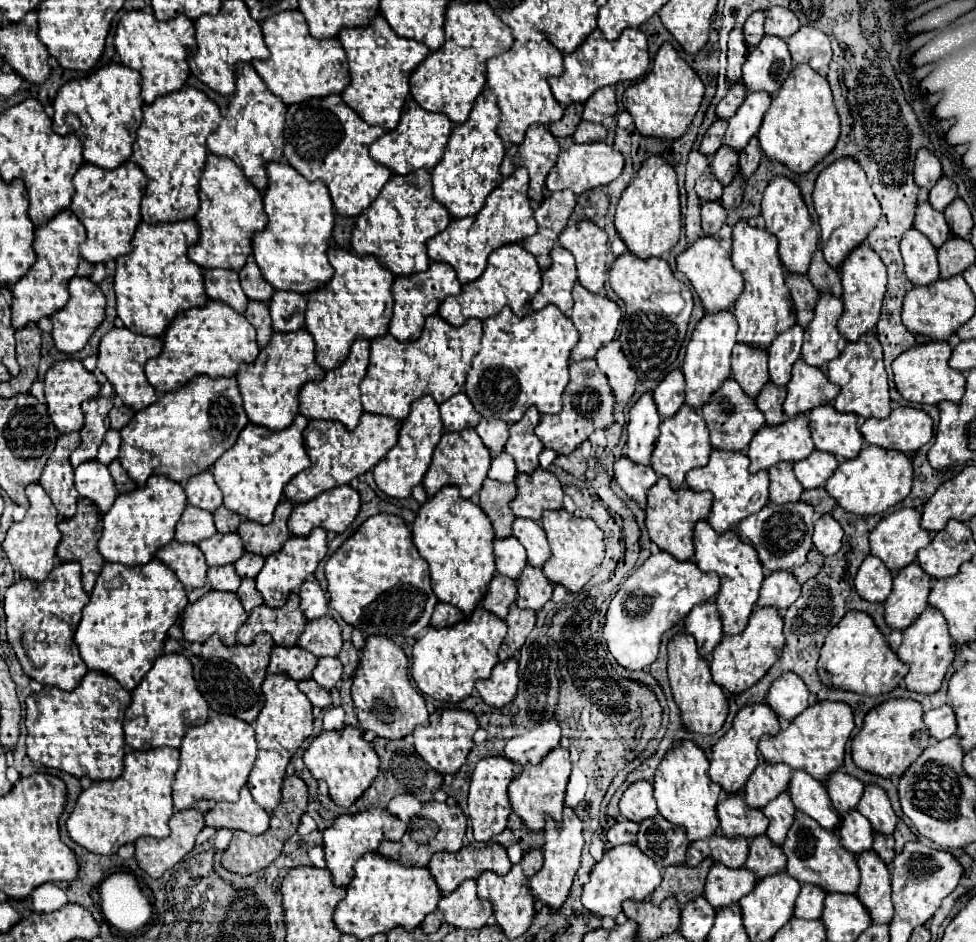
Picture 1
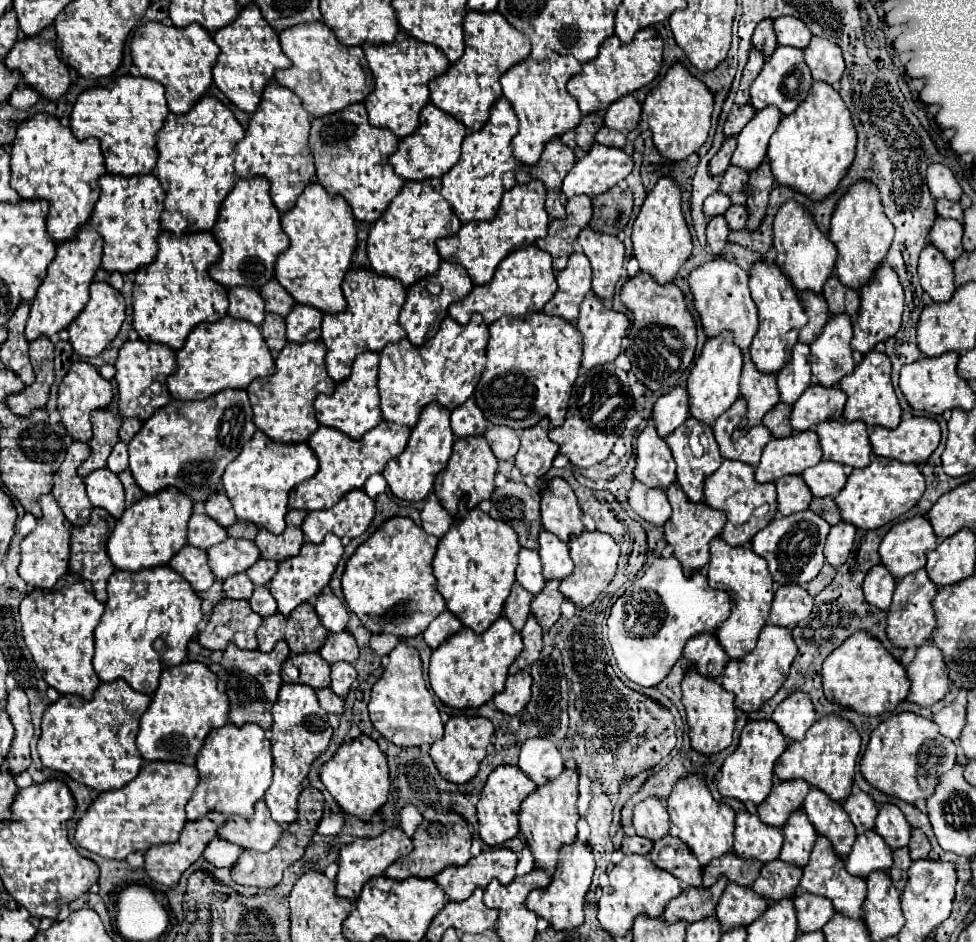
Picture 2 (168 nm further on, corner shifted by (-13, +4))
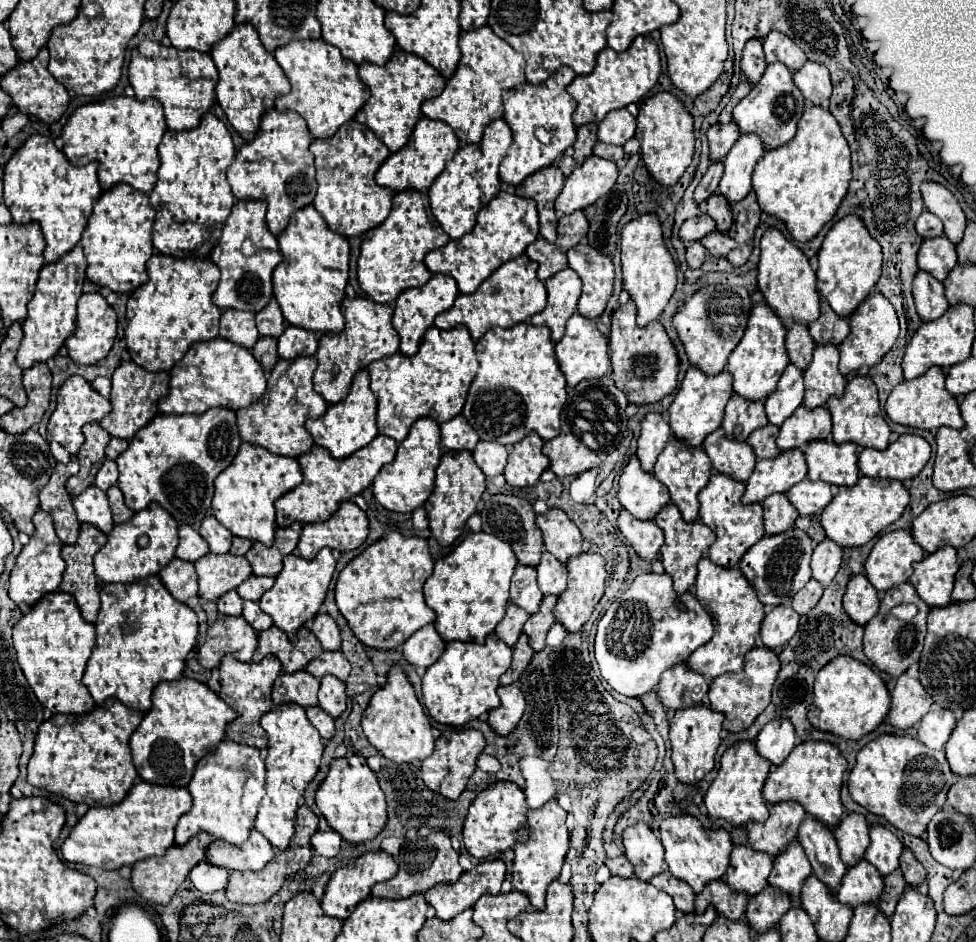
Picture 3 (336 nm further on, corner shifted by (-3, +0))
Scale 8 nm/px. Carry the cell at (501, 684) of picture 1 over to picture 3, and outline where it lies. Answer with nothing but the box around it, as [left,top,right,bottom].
[488,684,526,736]

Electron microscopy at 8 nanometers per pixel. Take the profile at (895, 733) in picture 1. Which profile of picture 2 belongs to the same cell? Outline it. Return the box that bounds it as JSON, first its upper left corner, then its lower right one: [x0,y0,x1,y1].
[860,712,956,804]

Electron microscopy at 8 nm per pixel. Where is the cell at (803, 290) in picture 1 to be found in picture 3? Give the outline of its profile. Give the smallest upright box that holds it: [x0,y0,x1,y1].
[786,324,816,372]

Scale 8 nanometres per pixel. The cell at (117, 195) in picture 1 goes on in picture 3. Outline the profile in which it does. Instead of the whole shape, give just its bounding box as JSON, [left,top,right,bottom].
[80,184,154,292]

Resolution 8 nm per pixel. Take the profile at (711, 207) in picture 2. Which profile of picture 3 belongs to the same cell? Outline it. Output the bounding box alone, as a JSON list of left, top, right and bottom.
[678,214,716,244]

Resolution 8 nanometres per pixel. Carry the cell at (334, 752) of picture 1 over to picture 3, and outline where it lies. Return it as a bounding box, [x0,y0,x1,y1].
[316,754,388,844]

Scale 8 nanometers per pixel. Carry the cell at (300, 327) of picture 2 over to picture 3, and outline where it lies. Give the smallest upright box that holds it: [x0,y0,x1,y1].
[278,326,318,360]

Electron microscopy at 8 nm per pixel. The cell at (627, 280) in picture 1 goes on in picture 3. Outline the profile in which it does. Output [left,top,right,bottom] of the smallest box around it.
[610,302,678,404]

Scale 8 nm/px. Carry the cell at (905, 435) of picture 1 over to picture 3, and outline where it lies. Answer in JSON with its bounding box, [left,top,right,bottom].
[858,434,930,482]

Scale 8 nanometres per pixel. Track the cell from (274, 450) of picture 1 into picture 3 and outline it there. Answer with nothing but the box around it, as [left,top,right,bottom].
[212,444,302,546]

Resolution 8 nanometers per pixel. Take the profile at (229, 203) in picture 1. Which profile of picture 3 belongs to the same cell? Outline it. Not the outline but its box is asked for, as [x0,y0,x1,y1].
[210,200,282,314]

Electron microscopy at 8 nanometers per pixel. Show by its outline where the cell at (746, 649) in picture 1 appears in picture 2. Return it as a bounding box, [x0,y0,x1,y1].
[722,624,796,712]

